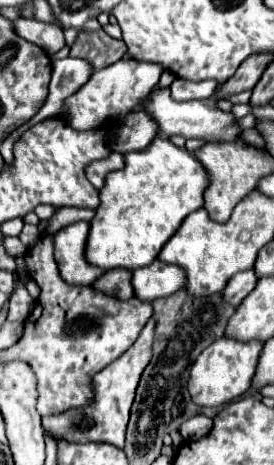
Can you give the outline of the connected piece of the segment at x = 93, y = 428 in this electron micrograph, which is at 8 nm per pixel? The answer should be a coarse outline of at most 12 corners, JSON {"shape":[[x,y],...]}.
{"shape":[[157,320],[95,378],[95,402],[45,416],[69,442],[123,448]]}

